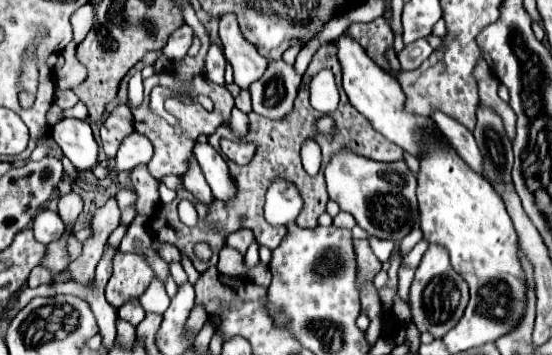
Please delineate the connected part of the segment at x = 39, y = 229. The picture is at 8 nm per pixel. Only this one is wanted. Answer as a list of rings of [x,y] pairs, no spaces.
[[[43,209],[37,213],[37,217],[33,219],[33,233],[35,233],[35,239],[41,241],[41,243],[51,243],[51,241],[57,241],[63,233],[63,221],[57,213],[49,211],[49,209]]]

